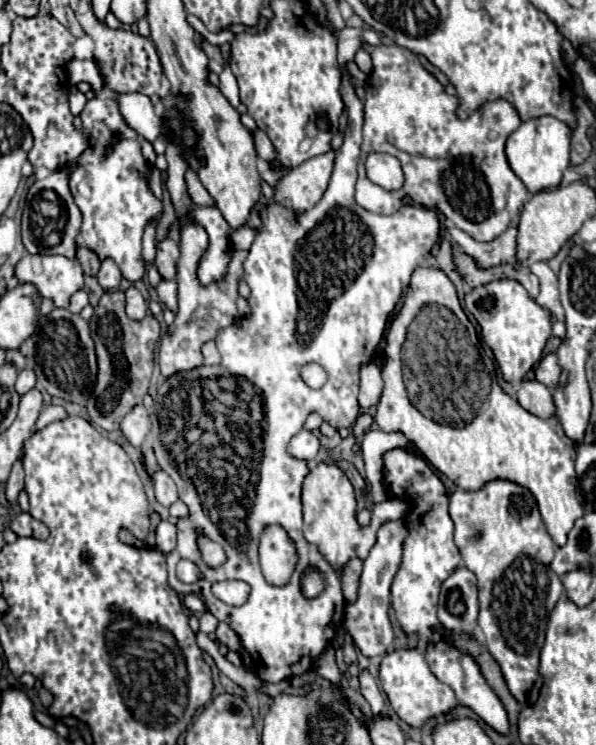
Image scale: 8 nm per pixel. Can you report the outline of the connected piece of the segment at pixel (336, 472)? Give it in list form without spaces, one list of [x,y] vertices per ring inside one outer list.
[[[319,461],[309,467],[309,473],[303,481],[303,521],[305,521],[303,535],[309,543],[315,543],[319,547],[319,551],[325,555],[325,559],[329,559],[329,563],[333,563],[333,567],[337,571],[341,571],[343,563],[347,563],[351,557],[365,559],[375,543],[377,527],[381,523],[385,523],[387,519],[405,517],[411,509],[411,501],[409,499],[389,499],[389,501],[377,503],[369,527],[361,527],[357,523],[355,509],[357,509],[355,491],[351,487],[349,479],[345,477],[345,473],[337,465]]]

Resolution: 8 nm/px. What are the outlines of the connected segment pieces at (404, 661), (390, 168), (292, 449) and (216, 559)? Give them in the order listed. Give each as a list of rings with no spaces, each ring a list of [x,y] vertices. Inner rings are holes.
[[[425,647],[395,649],[391,653],[385,653],[379,665],[379,681],[393,711],[399,715],[399,719],[403,719],[411,727],[423,727],[431,717],[447,715],[459,705],[451,687],[439,683],[431,675],[425,661]]]
[[[371,153],[366,160],[368,178],[386,189],[400,189],[404,183],[404,174],[399,161],[387,153]]]
[[[299,431],[287,445],[287,453],[295,459],[301,459],[301,461],[307,461],[307,463],[313,463],[317,453],[319,453],[319,441],[317,437],[311,433],[311,431]]]
[[[201,537],[201,539],[199,539],[199,547],[201,547],[201,553],[203,553],[203,559],[205,559],[211,567],[219,567],[219,565],[225,561],[225,553],[223,553],[221,547],[219,547],[217,543],[213,543],[211,539]]]

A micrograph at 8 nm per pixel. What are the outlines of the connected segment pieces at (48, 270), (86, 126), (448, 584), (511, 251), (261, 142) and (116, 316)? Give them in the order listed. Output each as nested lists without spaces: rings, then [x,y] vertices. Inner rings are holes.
[[[25,253],[17,263],[15,277],[19,283],[33,283],[43,297],[55,301],[55,307],[69,307],[69,297],[83,289],[83,271],[77,259],[63,255]]]
[[[115,99],[87,101],[85,109],[81,111],[81,121],[83,121],[83,133],[93,135],[97,139],[97,143],[95,143],[95,147],[89,147],[79,159],[75,159],[75,171],[69,177],[71,193],[83,215],[83,223],[81,223],[81,231],[79,231],[77,239],[79,239],[79,243],[85,243],[85,247],[93,247],[93,251],[97,251],[99,259],[107,259],[107,257],[115,259],[115,263],[121,267],[123,277],[129,281],[137,281],[145,273],[145,267],[143,267],[145,261],[141,255],[143,229],[151,219],[157,219],[161,215],[161,201],[153,197],[153,193],[149,191],[149,185],[147,185],[147,177],[143,175],[143,171],[149,171],[149,165],[141,155],[141,145],[139,145],[137,133],[125,123]],[[113,135],[119,137],[119,143],[111,149],[111,153],[107,153],[107,145],[109,145],[109,139],[113,139]]]
[[[457,567],[441,585],[437,617],[451,631],[475,631],[477,611],[477,579],[467,567]]]
[[[449,227],[447,233],[451,235],[453,243],[461,247],[461,251],[477,263],[479,269],[491,269],[503,263],[513,263],[517,251],[517,229],[509,227],[501,237],[493,239],[491,243],[477,243],[473,237],[463,233],[457,227]]]
[[[255,129],[251,135],[253,135],[253,141],[255,141],[255,151],[259,151],[259,157],[265,159],[269,165],[273,165],[273,161],[275,161],[275,147],[273,147],[271,139],[267,137],[267,133],[261,131],[261,129]]]
[[[105,291],[101,295],[99,305],[95,307],[95,313],[89,321],[89,327],[97,353],[97,381],[85,409],[91,425],[101,427],[105,431],[115,431],[119,429],[121,419],[135,405],[143,403],[153,373],[155,343],[159,341],[161,327],[151,313],[147,313],[143,321],[129,319],[125,313],[123,291]]]

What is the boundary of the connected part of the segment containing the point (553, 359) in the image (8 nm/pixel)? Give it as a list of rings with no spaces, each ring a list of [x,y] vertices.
[[[557,353],[545,355],[539,363],[539,367],[535,369],[535,379],[539,383],[547,385],[549,389],[557,389],[559,377],[561,377],[561,367],[559,367],[559,361],[557,361]]]

